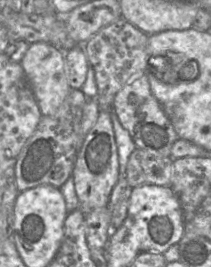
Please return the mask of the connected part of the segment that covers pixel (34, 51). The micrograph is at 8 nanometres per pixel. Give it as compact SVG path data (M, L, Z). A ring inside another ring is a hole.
M45 42L32 43L20 65L41 114L53 115L71 90L66 76L64 52Z

